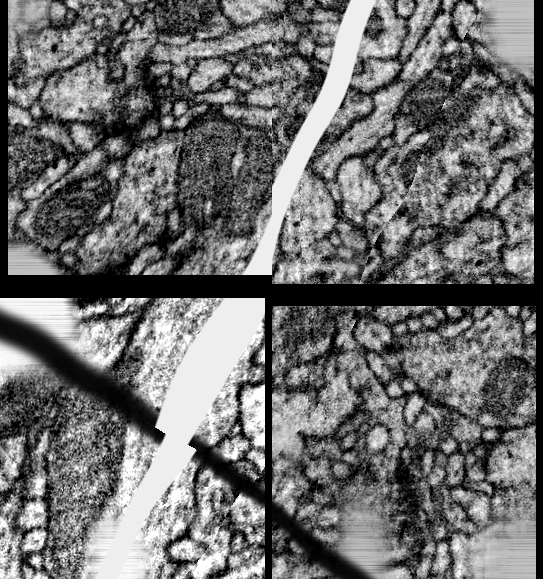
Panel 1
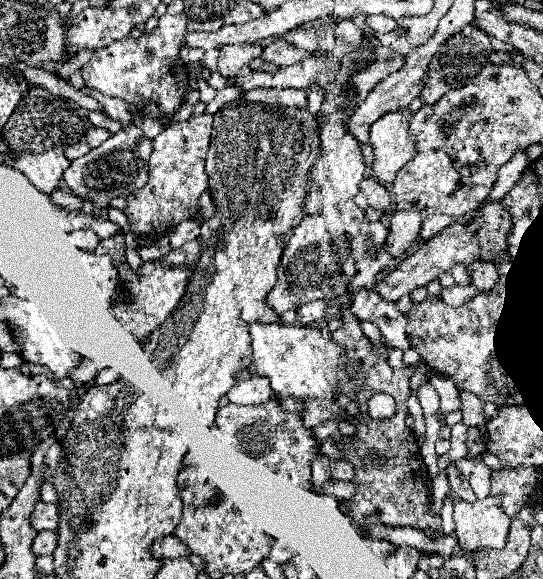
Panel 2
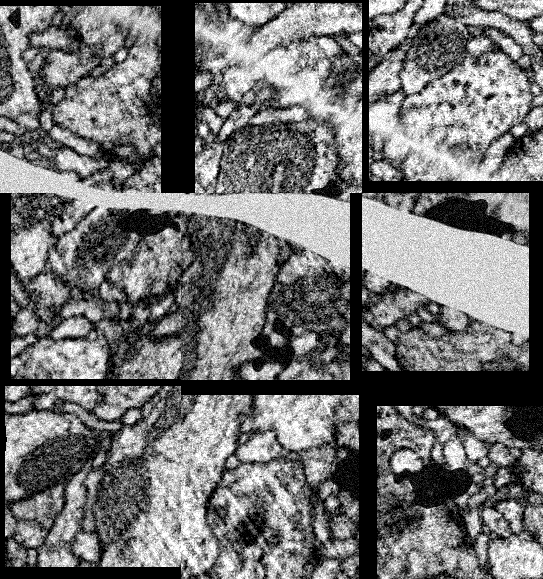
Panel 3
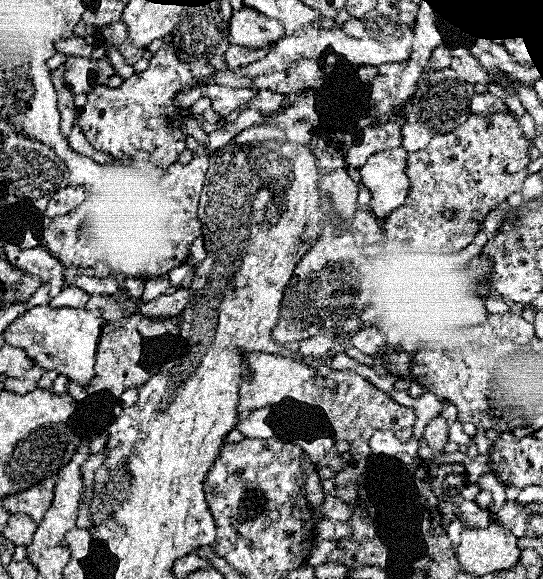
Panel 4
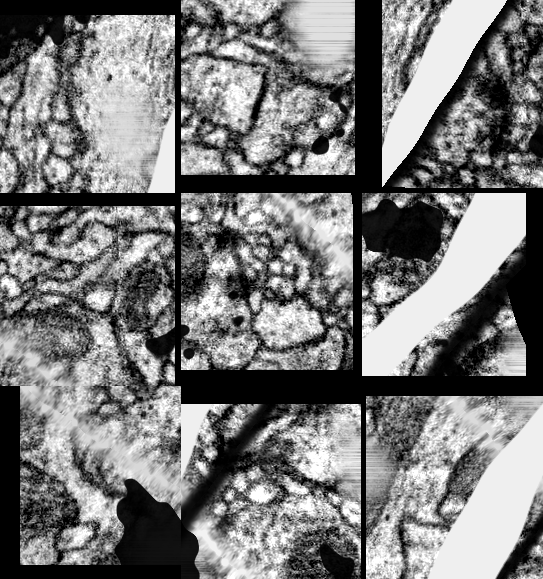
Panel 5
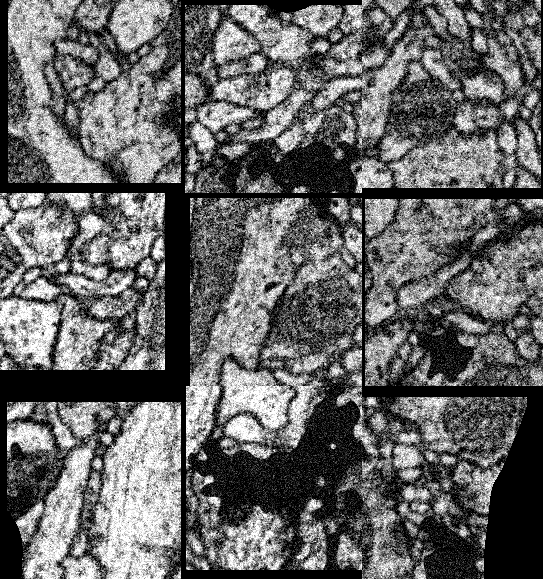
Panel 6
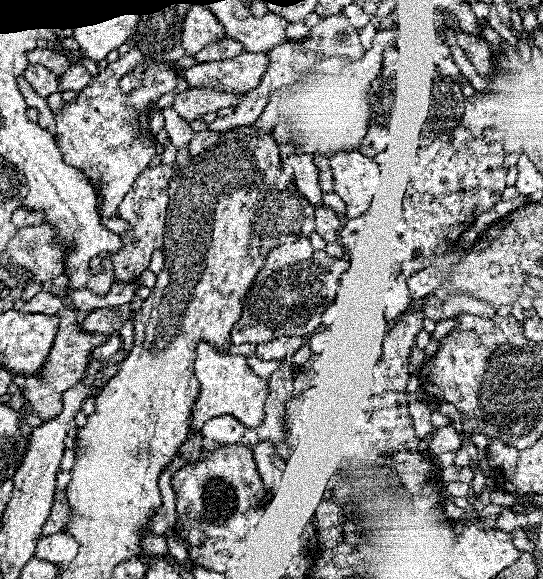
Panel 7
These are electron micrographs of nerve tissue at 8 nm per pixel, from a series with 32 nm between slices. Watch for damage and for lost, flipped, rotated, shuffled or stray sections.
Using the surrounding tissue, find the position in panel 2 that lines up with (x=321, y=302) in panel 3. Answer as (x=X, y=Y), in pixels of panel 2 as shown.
(x=333, y=267)

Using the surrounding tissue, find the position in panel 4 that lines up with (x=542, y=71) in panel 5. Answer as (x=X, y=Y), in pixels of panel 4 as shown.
(x=349, y=486)

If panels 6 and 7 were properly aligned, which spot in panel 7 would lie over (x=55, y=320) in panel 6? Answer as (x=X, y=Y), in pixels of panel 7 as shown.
(x=54, y=334)

